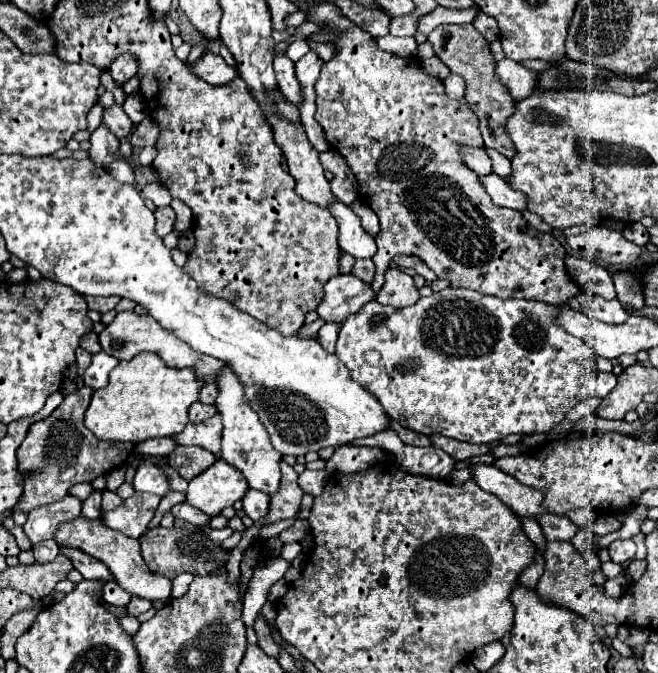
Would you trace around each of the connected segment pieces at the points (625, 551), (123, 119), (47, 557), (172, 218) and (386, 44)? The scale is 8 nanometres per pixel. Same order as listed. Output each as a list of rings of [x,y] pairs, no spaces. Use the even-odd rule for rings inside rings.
[[[614,540],[610,546],[608,546],[608,552],[610,552],[610,560],[616,562],[616,564],[624,564],[628,562],[634,552],[636,552],[636,544],[632,540]]]
[[[116,104],[112,108],[106,108],[106,112],[104,112],[104,124],[118,138],[126,138],[134,130],[134,122],[128,118],[128,114],[122,110],[122,106],[116,106]]]
[[[44,540],[44,542],[38,542],[38,544],[34,544],[32,546],[32,550],[34,550],[34,558],[36,558],[36,562],[52,562],[56,556],[58,556],[58,546],[56,546],[56,542],[54,540]]]
[[[170,206],[164,208],[156,208],[154,212],[156,216],[156,234],[158,236],[166,236],[174,230],[174,222],[176,222],[176,212]]]
[[[383,36],[376,38],[378,46],[382,50],[388,50],[390,54],[398,54],[398,56],[416,56],[416,40],[414,38],[396,38],[396,36]]]

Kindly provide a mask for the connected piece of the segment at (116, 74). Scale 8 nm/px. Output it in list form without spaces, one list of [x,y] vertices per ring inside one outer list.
[[[118,56],[110,68],[108,68],[110,76],[118,82],[126,82],[136,74],[136,60],[132,60],[132,56]]]

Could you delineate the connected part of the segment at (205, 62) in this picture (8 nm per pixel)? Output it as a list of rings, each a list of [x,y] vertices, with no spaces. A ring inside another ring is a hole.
[[[212,52],[204,54],[196,64],[190,66],[190,70],[198,78],[206,80],[212,86],[226,86],[226,84],[230,84],[238,76],[236,70],[222,60],[222,56],[212,54]]]

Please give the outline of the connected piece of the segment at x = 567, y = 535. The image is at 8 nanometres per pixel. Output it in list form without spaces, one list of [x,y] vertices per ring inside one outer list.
[[[544,514],[544,516],[538,516],[538,522],[540,522],[548,542],[554,542],[554,540],[566,540],[568,542],[578,532],[578,526],[568,516]]]

